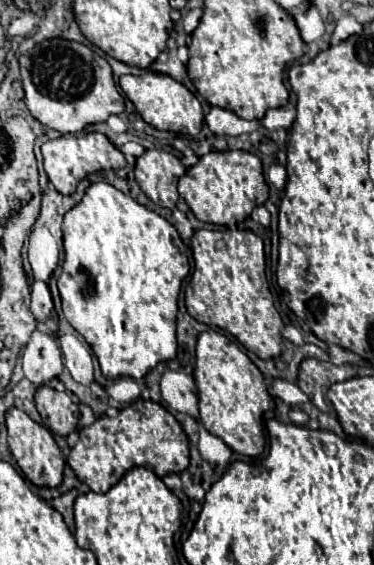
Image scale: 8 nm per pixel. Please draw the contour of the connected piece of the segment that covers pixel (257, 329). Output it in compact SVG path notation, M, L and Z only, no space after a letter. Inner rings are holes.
M246 229L196 230L192 254L194 274L184 290L188 314L198 322L230 332L246 350L262 360L279 357L283 351L282 318L274 308L266 282L262 240Z

